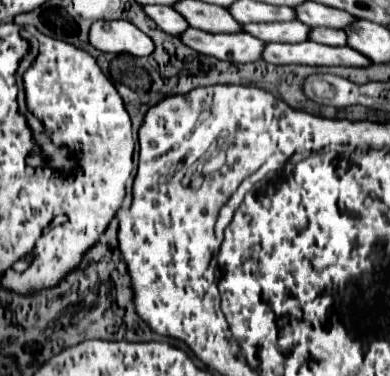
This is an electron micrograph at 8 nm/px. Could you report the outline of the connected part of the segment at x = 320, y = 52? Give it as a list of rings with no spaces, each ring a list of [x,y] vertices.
[[[313,40],[299,44],[267,44],[263,60],[271,64],[311,64],[311,66],[369,66],[371,60],[361,52],[343,46],[317,44]]]

